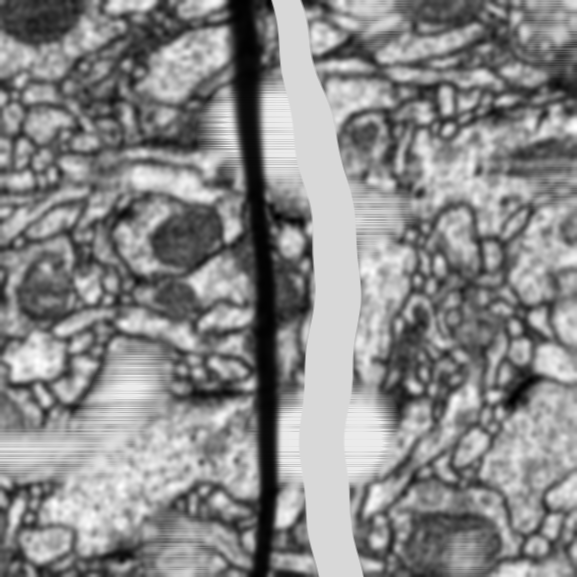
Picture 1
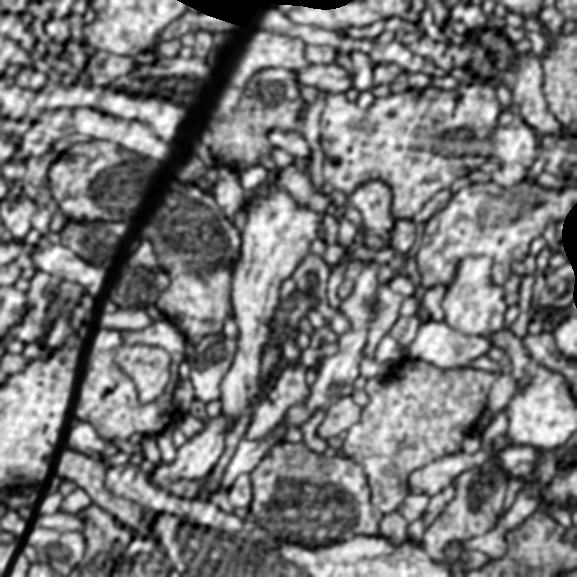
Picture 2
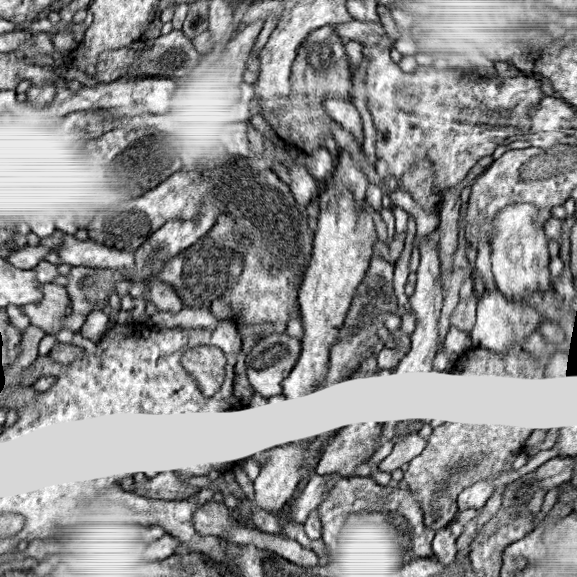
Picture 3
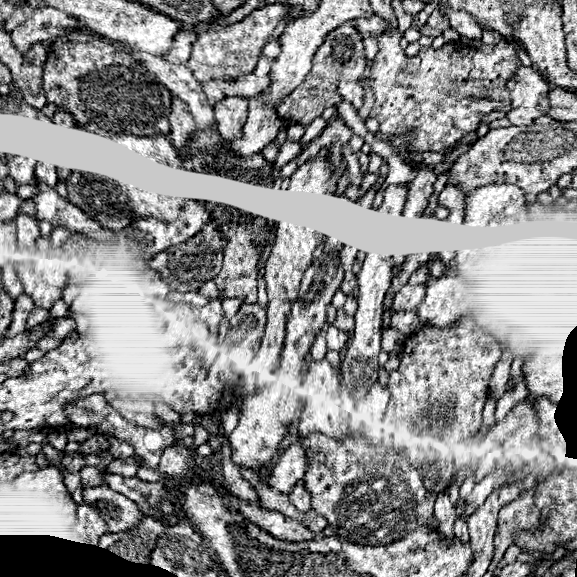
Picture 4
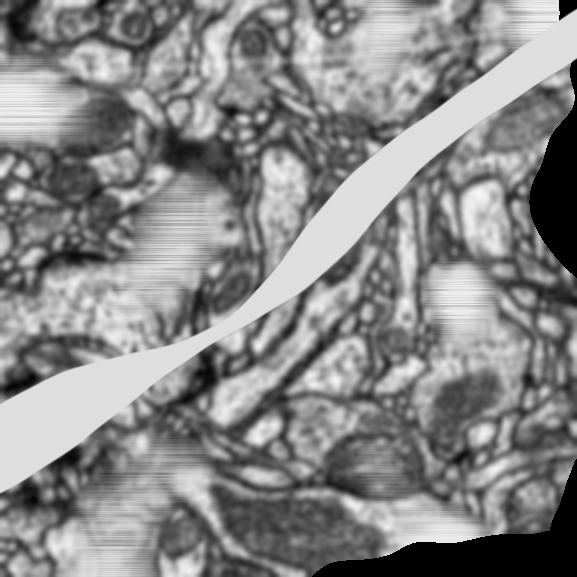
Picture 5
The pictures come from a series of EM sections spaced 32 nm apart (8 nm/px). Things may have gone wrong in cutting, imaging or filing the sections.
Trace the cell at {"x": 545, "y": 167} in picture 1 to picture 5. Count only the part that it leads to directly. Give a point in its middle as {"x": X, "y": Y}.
{"x": 378, "y": 72}

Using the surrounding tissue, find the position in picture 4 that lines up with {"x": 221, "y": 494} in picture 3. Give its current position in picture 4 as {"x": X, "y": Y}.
{"x": 193, "y": 437}

